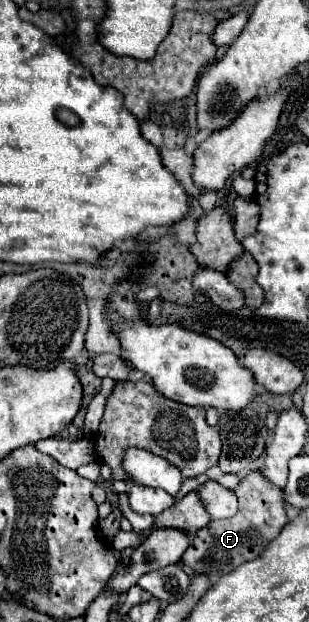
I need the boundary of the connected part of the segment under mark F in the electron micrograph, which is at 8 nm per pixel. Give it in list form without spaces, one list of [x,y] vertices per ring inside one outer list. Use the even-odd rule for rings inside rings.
[[[249,473],[245,475],[243,483],[235,489],[235,495],[239,499],[239,513],[231,519],[215,519],[207,527],[199,529],[199,533],[193,537],[193,541],[187,547],[183,563],[191,567],[195,573],[201,573],[211,579],[217,579],[233,569],[237,569],[247,559],[255,559],[263,547],[281,533],[281,529],[287,523],[287,515],[283,509],[283,491],[269,483],[261,473]]]

